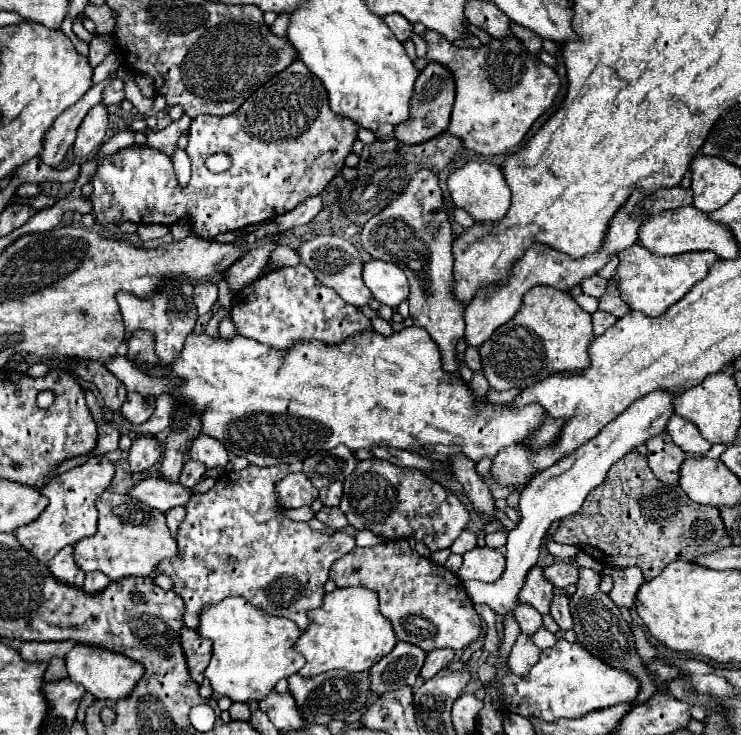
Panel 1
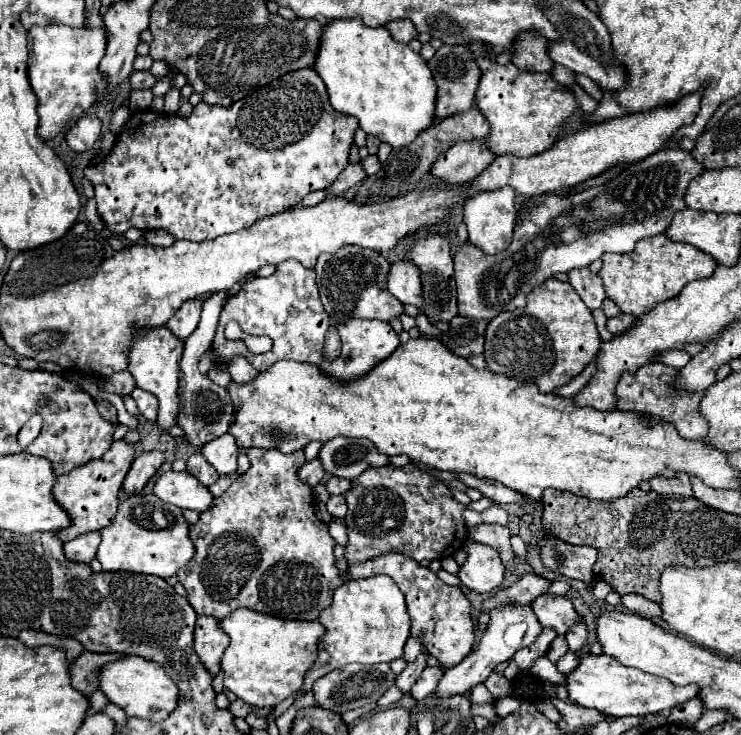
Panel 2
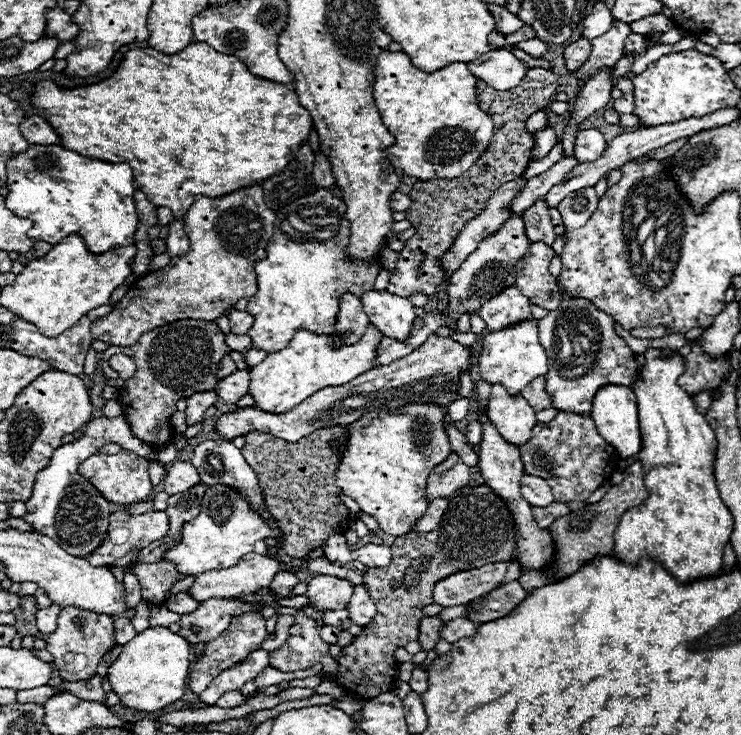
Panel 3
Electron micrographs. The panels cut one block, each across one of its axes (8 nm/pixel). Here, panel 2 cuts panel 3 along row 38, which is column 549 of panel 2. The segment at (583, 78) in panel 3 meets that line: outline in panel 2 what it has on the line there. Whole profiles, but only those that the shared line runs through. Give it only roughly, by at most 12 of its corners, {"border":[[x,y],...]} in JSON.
{"border":[[544,594],[532,602],[542,626],[560,636],[578,622],[566,596]]}

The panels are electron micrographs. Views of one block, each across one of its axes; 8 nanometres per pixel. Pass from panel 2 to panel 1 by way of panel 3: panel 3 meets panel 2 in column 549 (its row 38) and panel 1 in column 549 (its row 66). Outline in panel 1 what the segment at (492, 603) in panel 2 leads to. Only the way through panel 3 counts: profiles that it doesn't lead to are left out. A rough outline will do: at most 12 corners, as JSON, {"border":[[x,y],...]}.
{"border":[[568,562],[544,568],[556,588],[578,582],[578,568]]}

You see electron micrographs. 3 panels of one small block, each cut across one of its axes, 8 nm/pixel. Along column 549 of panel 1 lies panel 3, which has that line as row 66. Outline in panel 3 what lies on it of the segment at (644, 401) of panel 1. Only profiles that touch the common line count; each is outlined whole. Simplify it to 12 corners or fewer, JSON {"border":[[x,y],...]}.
{"border":[[504,48],[468,62],[476,78],[510,90],[528,66]]}

